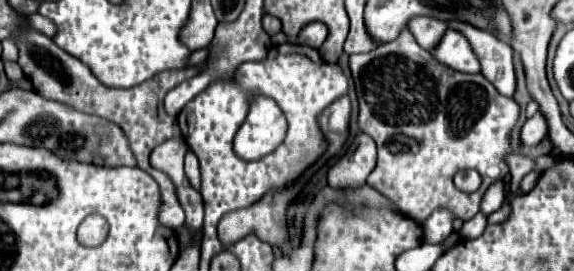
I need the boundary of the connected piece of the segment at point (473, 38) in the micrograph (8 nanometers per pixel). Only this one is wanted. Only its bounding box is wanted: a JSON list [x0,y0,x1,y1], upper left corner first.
[449,23,517,97]

